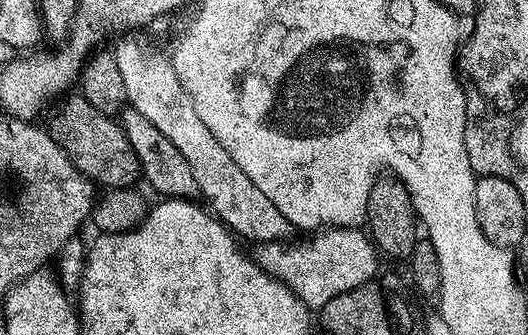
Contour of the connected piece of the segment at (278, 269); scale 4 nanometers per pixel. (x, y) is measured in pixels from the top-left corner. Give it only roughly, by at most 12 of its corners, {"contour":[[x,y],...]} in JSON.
{"contour":[[359,228],[263,242],[257,263],[308,310],[375,276]]}

